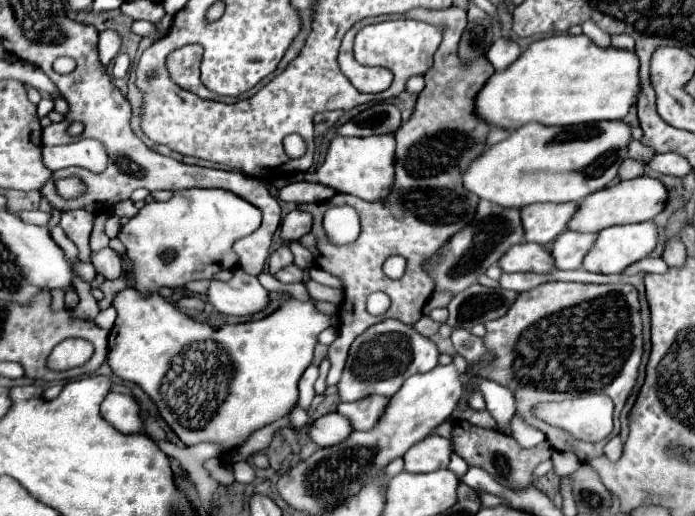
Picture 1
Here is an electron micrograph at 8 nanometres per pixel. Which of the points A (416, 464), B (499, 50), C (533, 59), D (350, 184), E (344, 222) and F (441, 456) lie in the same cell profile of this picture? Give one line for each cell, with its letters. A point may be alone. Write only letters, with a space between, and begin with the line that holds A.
A F
B
C
D
E

